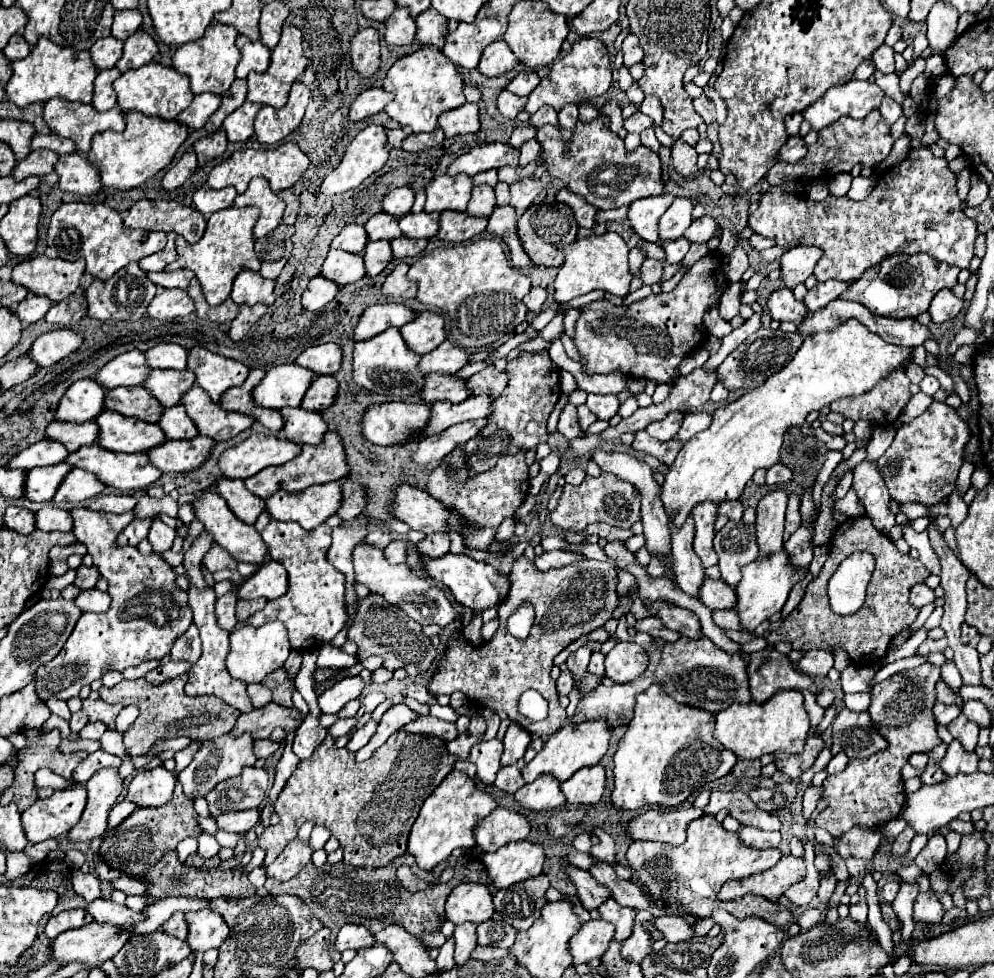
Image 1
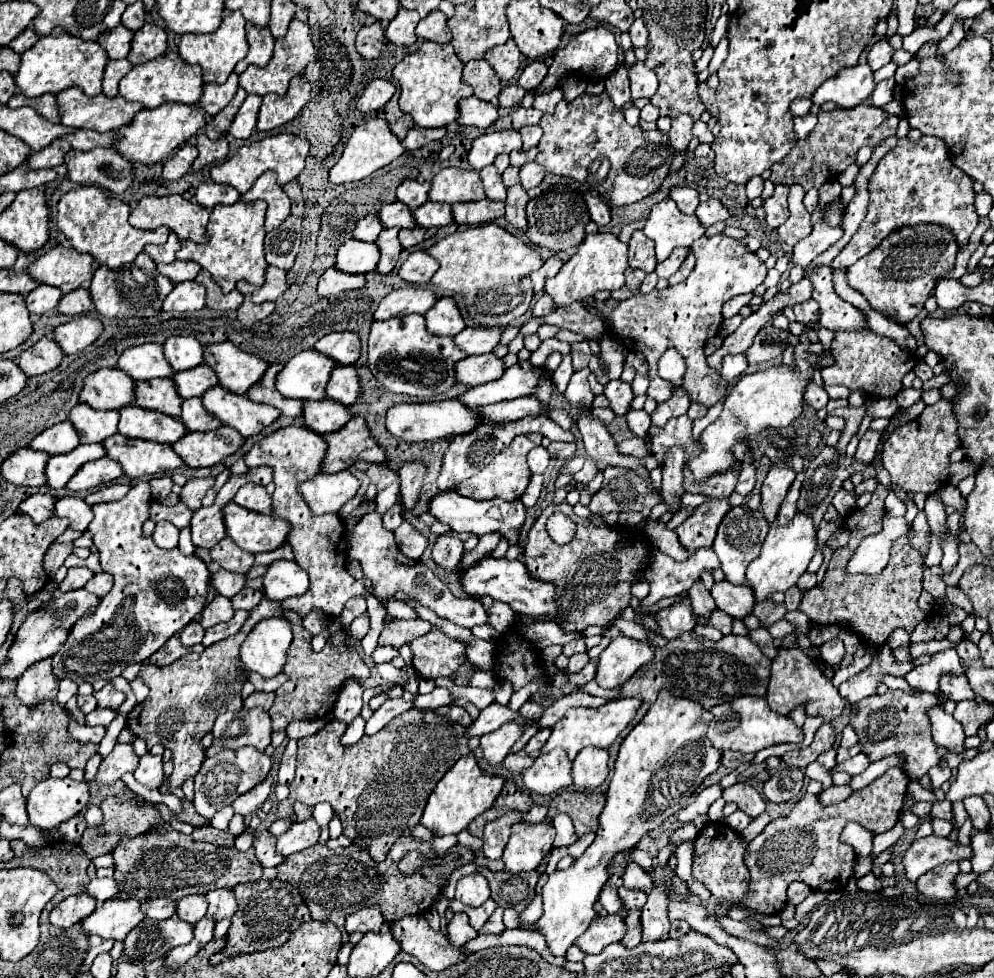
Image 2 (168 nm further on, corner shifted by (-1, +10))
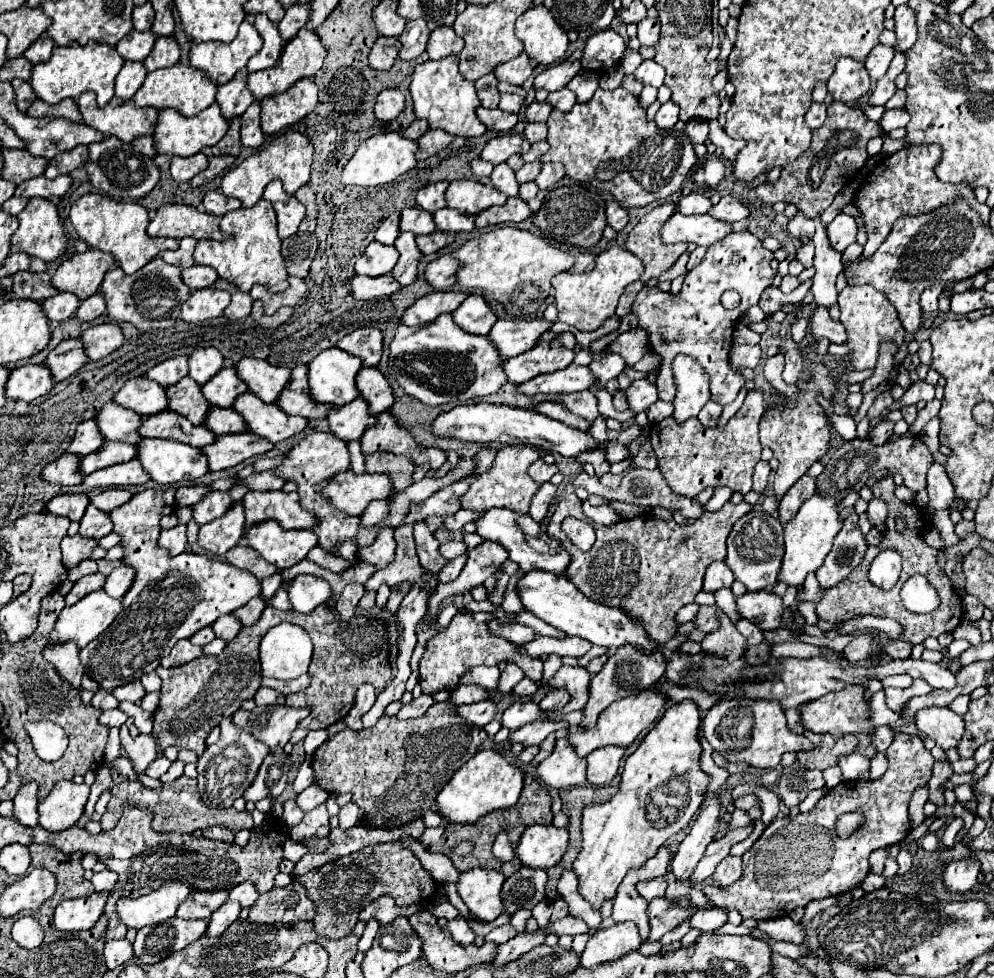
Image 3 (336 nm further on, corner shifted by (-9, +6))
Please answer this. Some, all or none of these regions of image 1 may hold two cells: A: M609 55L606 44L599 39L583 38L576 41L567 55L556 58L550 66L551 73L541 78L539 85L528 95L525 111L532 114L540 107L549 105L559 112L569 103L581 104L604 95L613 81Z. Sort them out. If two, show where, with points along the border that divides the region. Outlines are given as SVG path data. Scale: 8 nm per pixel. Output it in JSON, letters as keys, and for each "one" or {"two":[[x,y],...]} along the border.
{"A":"one"}

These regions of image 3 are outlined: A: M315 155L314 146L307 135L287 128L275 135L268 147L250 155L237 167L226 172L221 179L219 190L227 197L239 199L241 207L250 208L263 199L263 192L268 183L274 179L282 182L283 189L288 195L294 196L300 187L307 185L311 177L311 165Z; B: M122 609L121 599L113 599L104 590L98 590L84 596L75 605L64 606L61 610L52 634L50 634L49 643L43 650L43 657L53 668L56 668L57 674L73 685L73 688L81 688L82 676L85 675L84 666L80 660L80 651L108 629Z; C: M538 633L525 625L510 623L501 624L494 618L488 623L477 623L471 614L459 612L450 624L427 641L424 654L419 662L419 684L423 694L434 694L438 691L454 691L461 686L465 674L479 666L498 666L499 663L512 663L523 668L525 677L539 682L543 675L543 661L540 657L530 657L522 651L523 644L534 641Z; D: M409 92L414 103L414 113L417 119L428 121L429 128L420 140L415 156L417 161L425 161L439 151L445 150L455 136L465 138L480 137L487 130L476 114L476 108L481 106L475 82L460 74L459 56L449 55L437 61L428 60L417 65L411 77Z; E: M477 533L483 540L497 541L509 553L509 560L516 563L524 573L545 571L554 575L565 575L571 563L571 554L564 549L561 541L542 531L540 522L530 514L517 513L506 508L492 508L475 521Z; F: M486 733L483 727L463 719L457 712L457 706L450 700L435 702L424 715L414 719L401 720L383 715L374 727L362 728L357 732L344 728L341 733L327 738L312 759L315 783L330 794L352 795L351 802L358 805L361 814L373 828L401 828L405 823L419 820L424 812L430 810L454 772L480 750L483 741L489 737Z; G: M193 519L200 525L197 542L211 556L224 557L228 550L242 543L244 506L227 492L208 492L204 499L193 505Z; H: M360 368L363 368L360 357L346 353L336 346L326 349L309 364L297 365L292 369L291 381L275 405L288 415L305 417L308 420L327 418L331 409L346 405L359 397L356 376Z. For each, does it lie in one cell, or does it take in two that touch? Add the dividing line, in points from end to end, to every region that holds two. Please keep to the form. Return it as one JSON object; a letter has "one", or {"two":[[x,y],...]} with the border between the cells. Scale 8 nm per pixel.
{"A":"one","B":{"two":[[49,642],[56,643],[63,640],[72,640],[81,649]]},"C":{"two":[[487,623],[487,629],[492,634],[502,636],[521,646]]},"D":{"two":[[429,128],[442,128],[454,136]]},"E":"one","F":"one","G":{"two":[[235,502],[225,513],[200,526]]},"H":{"two":[[308,364],[308,394],[320,403],[331,403],[337,407]]}}

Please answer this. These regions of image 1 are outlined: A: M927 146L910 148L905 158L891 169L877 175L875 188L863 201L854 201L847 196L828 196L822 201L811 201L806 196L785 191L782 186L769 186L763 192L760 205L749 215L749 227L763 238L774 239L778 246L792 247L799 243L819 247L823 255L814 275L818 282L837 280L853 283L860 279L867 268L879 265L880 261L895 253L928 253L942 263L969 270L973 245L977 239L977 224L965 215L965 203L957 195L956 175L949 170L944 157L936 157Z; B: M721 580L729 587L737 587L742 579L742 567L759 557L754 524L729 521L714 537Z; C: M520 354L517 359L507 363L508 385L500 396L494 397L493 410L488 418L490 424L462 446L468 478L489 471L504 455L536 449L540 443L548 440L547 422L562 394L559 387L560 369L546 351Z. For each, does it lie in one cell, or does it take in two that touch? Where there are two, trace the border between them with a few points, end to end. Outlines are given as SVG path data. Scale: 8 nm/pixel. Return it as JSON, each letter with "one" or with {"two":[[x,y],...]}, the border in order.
{"A":"one","B":"one","C":"one"}

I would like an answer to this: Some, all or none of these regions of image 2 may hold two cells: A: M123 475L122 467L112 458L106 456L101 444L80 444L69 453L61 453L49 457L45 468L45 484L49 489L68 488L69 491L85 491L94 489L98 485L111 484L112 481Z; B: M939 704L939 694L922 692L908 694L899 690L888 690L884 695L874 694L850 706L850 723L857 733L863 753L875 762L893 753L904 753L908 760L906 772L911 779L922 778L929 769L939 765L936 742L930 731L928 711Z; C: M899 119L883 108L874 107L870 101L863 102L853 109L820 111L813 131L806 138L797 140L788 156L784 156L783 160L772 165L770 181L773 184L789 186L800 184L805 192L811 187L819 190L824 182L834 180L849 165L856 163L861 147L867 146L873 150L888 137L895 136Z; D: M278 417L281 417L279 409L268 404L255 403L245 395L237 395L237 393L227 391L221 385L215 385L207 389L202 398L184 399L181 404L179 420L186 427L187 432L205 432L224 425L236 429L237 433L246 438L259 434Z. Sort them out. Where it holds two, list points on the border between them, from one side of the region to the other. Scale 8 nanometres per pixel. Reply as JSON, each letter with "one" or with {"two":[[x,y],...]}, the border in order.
{"A":{"two":[[105,456],[88,460],[67,481],[66,487]]},"B":"one","C":"one","D":{"two":[[201,398],[201,405],[221,424]]}}

